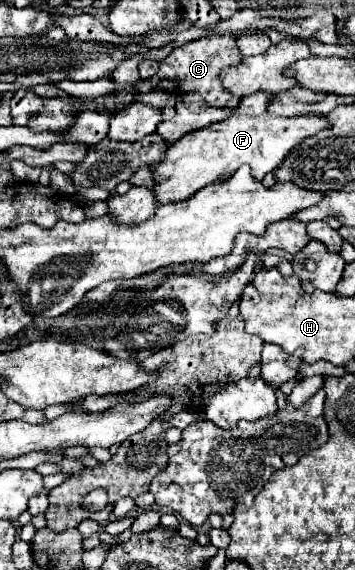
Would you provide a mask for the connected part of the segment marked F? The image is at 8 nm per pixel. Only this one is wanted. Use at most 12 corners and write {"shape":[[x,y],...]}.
{"shape":[[231,116],[169,144],[157,206],[243,164],[255,180],[327,126],[321,116]]}

